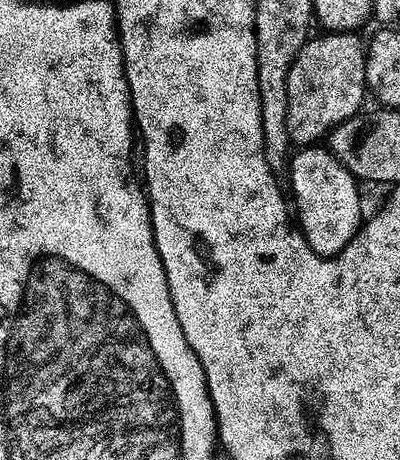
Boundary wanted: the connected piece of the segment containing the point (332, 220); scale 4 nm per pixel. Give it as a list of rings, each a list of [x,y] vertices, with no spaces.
[[[304,146],[293,151],[288,161],[286,176],[292,179],[291,199],[298,213],[299,227],[308,237],[309,244],[323,255],[335,258],[344,251],[361,226],[361,185],[352,172],[342,162],[338,162],[336,155],[324,146]]]

